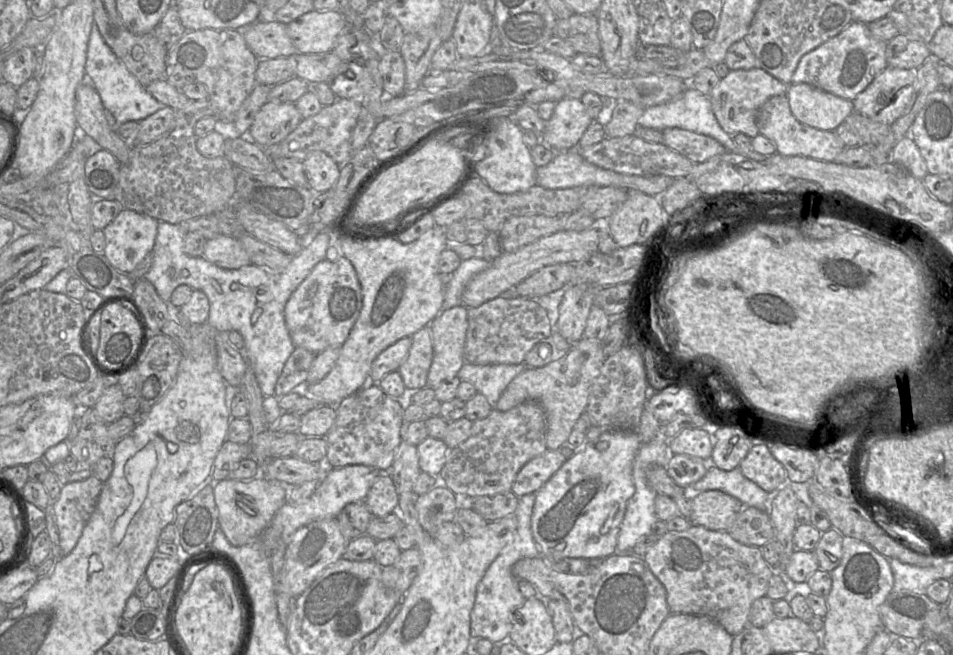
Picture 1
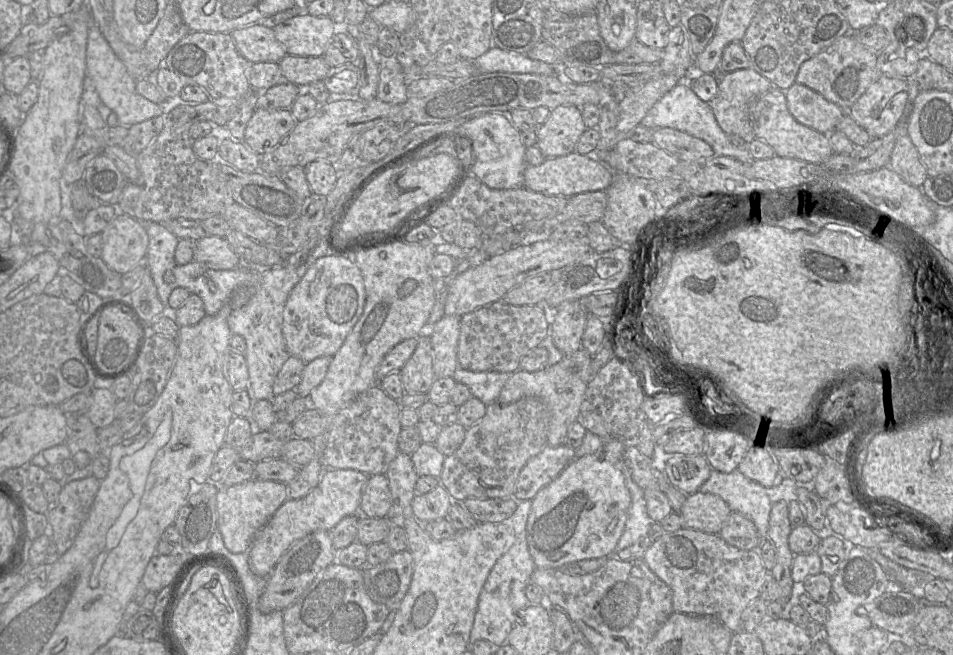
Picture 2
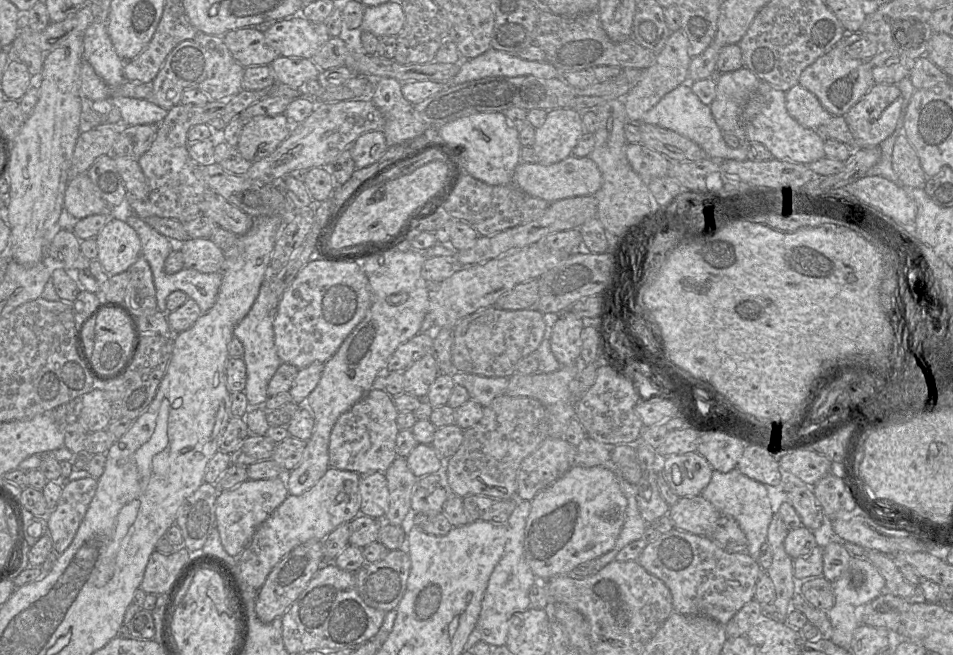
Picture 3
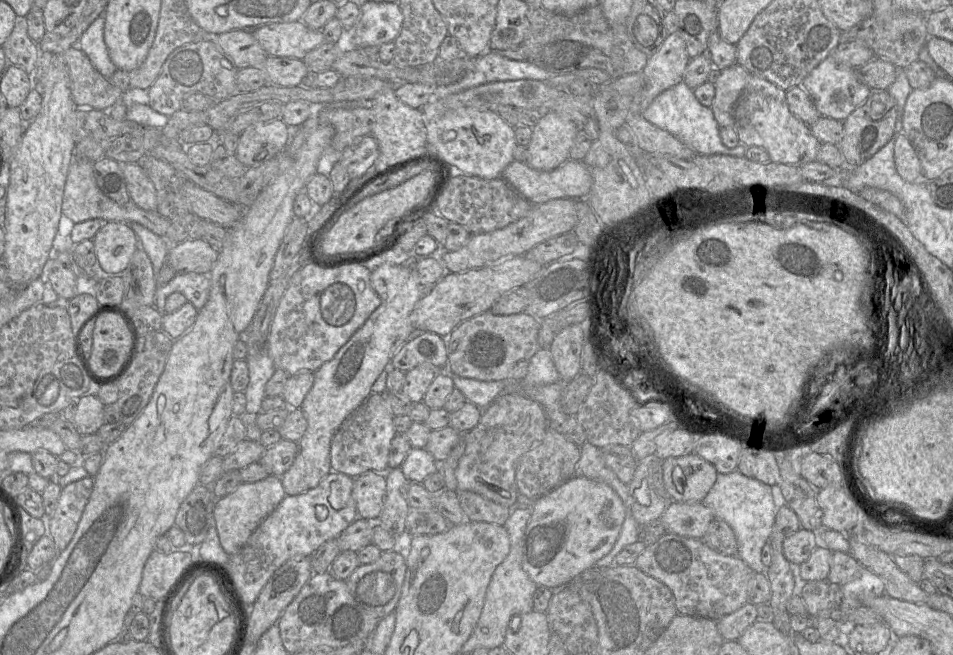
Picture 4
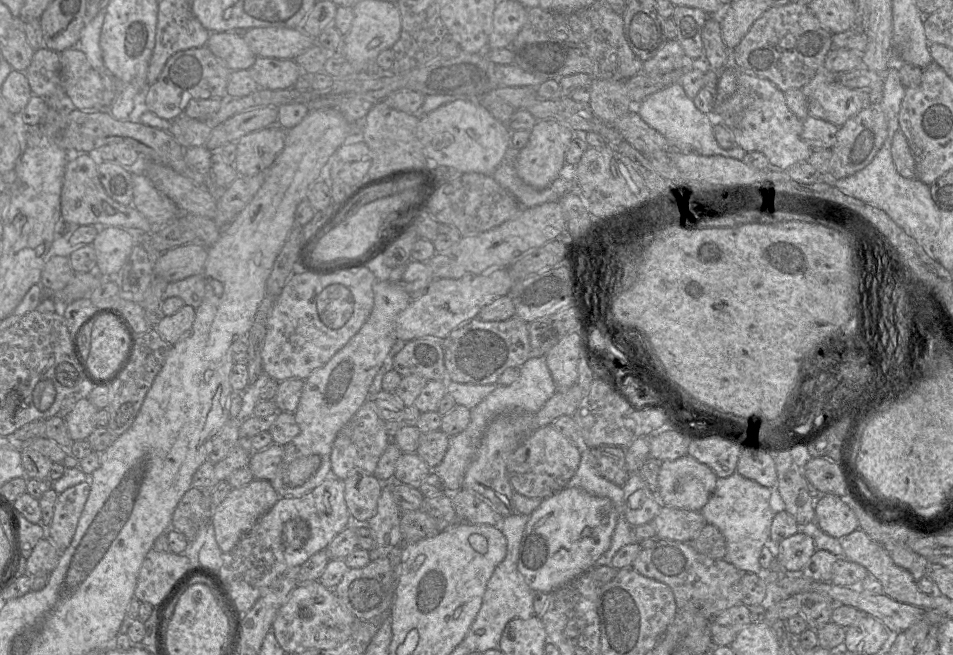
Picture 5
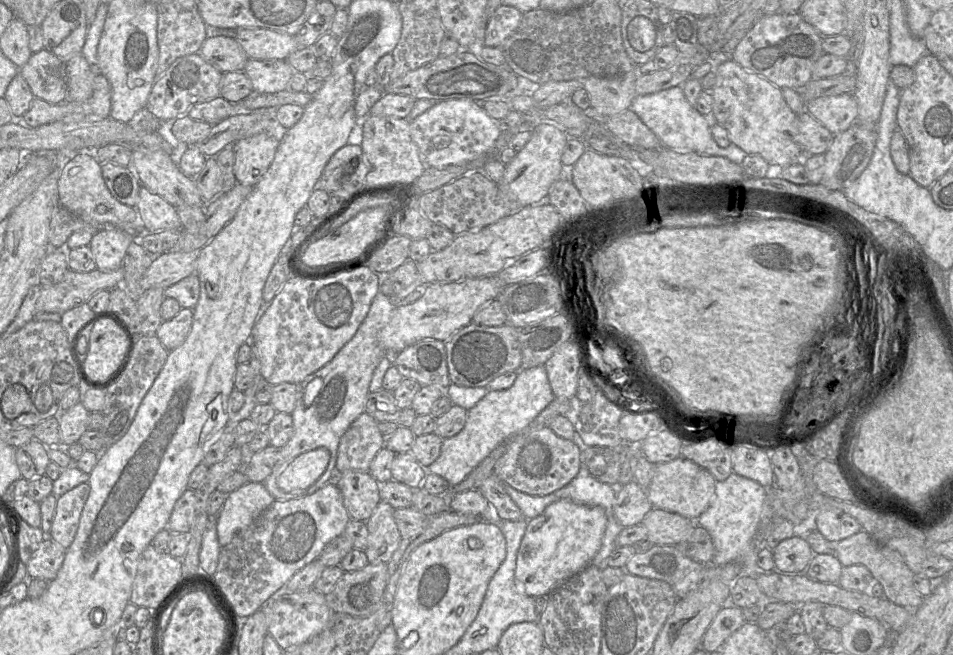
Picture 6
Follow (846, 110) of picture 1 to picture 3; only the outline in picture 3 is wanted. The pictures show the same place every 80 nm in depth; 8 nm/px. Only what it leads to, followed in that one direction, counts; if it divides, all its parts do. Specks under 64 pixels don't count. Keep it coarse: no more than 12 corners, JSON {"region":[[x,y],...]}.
{"region":[[799,84],[785,92],[789,115],[819,129],[832,117]]}

